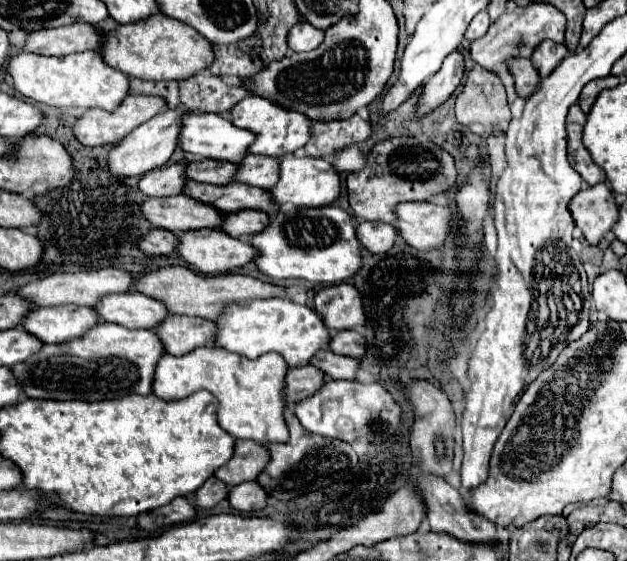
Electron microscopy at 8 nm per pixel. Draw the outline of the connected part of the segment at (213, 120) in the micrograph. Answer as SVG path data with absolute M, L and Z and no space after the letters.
M216 113L182 115L182 135L178 137L178 147L182 147L182 151L186 153L238 163L238 159L244 159L246 147L250 147L252 141L254 141L254 135L250 135L250 131L242 131L240 127L234 127L228 119L222 119Z

